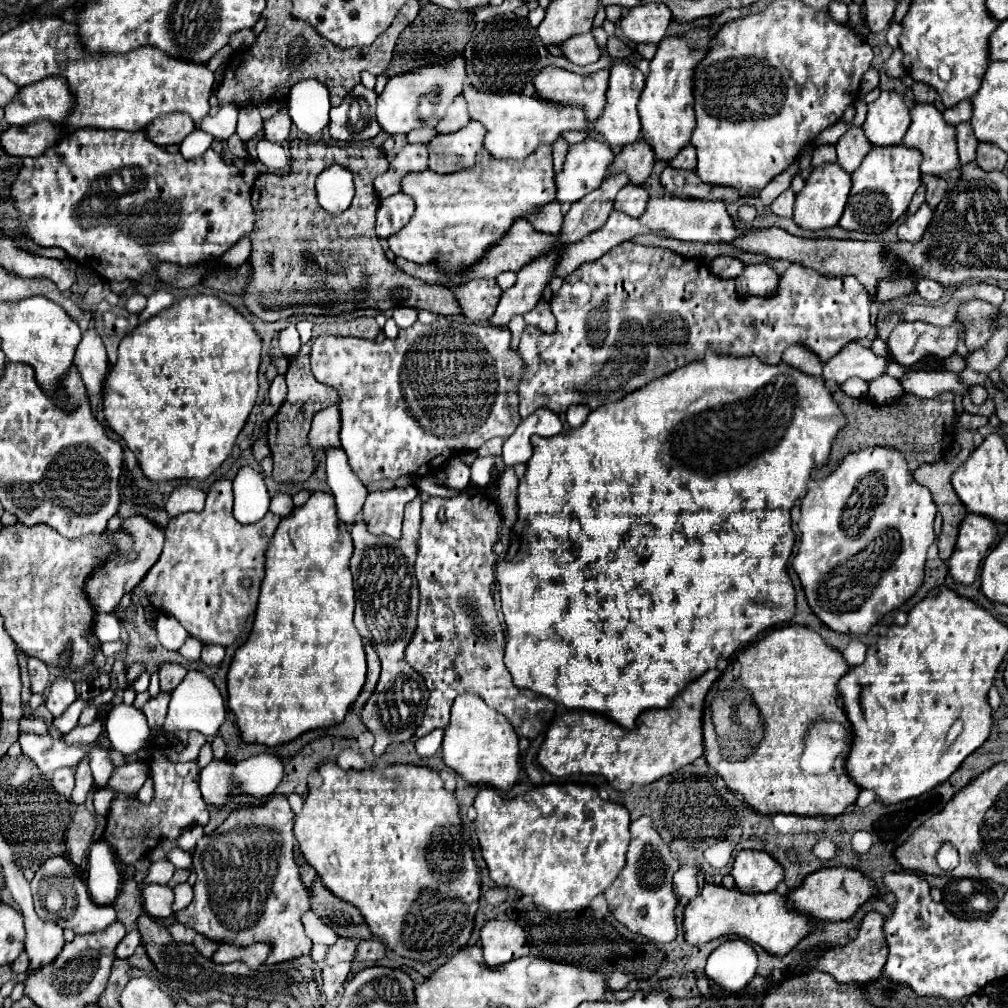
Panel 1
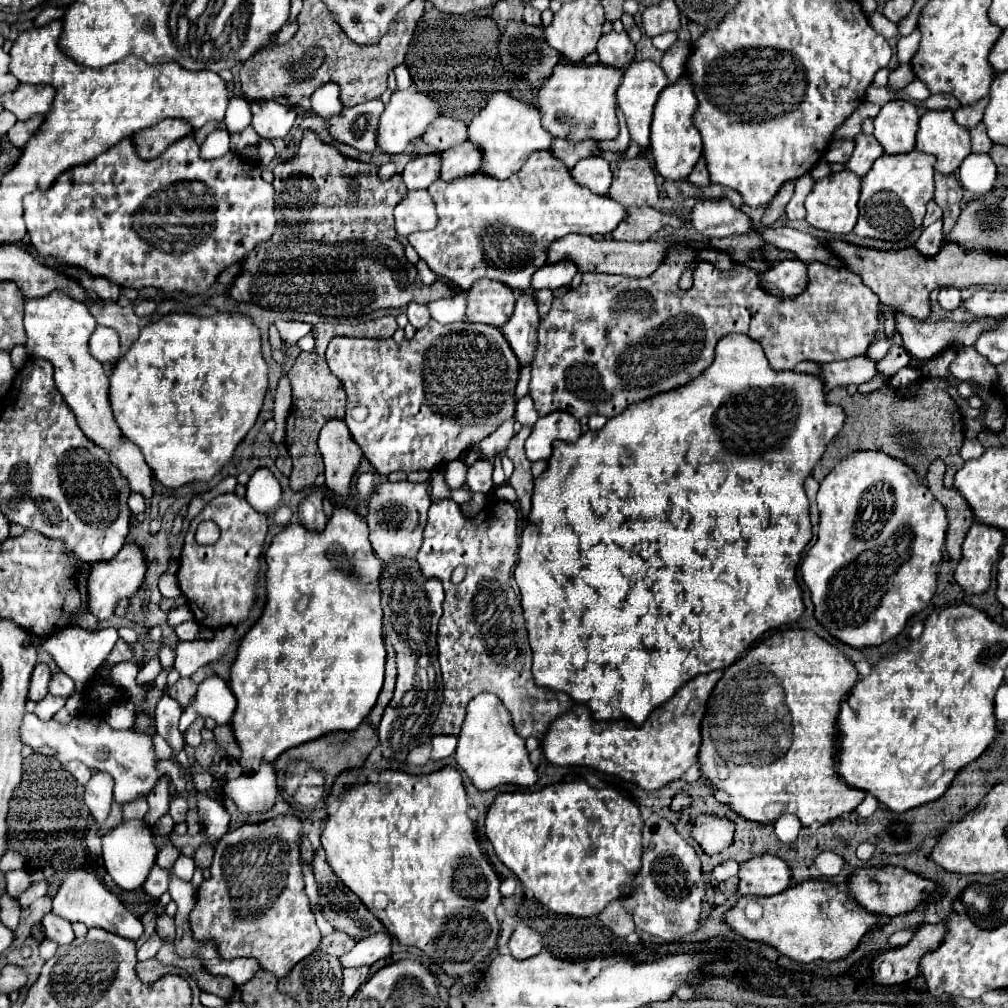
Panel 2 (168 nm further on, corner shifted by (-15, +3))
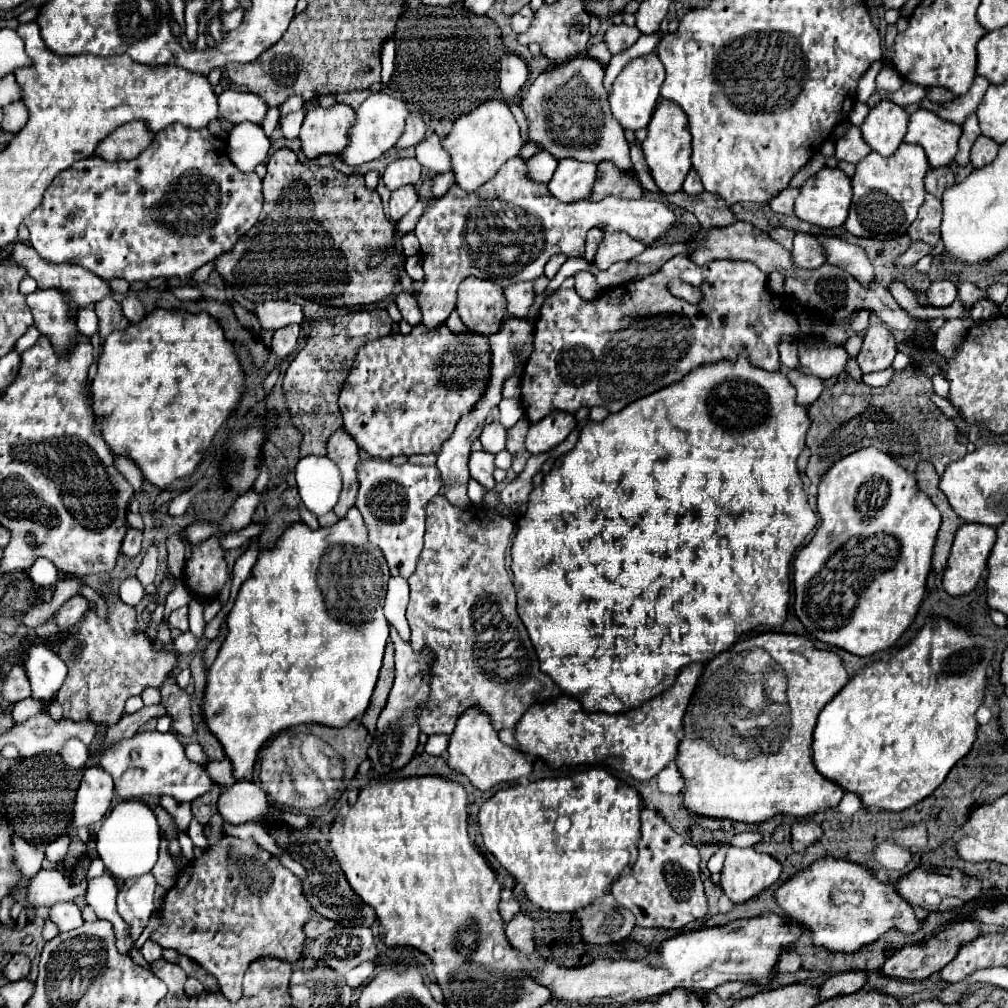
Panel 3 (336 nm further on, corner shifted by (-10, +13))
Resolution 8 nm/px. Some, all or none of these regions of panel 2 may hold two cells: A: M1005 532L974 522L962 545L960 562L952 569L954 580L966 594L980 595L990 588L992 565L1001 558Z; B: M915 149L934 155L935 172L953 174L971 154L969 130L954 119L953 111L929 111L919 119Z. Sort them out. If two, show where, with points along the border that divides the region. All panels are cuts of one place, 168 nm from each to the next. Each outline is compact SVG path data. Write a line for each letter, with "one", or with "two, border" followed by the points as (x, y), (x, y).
A: one
B: one

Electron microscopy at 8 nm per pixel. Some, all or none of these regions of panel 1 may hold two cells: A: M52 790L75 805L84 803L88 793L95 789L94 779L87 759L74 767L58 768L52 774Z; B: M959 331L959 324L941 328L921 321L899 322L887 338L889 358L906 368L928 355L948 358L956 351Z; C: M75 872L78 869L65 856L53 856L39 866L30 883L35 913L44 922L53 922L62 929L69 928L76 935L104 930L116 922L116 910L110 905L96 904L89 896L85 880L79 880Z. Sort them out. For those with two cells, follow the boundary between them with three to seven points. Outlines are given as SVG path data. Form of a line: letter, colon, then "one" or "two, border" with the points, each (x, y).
A: two, border (74, 767), (73, 783), (70, 799)
B: one
C: one

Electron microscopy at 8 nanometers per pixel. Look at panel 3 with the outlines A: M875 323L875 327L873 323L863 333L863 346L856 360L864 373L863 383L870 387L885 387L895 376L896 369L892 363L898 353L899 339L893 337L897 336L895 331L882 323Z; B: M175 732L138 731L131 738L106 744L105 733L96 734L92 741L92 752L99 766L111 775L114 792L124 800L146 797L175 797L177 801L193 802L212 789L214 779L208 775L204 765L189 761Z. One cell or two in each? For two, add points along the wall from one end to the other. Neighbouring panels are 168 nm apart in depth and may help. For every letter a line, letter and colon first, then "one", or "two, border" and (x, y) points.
A: two, border (891, 366), (877, 370), (864, 374)
B: one

